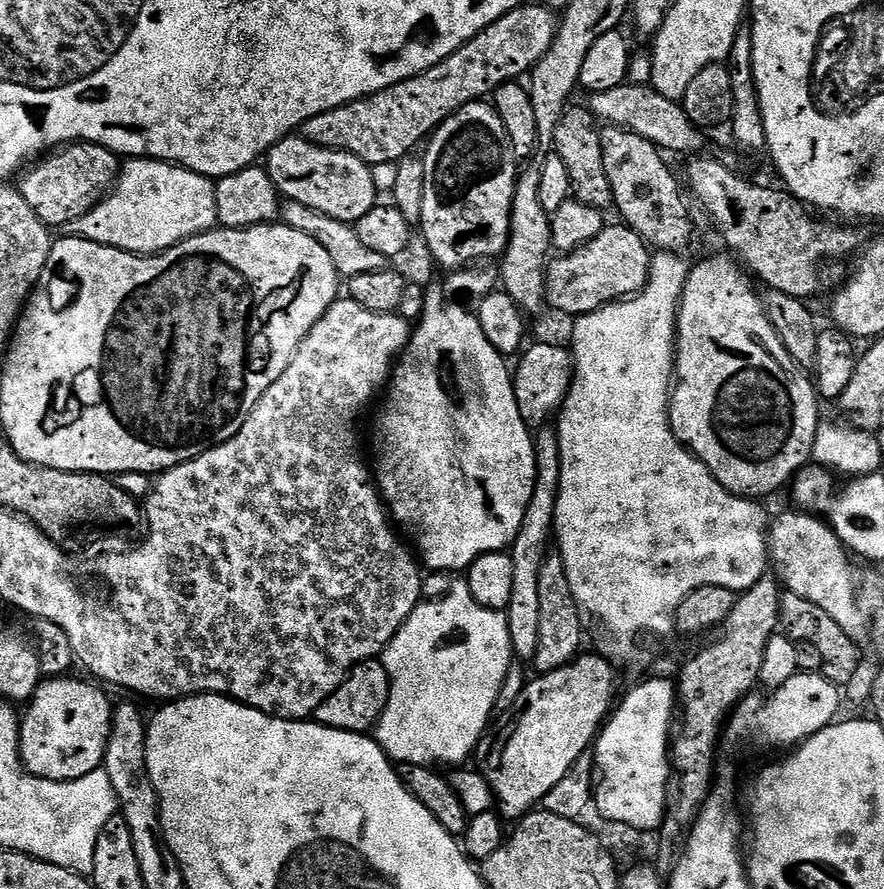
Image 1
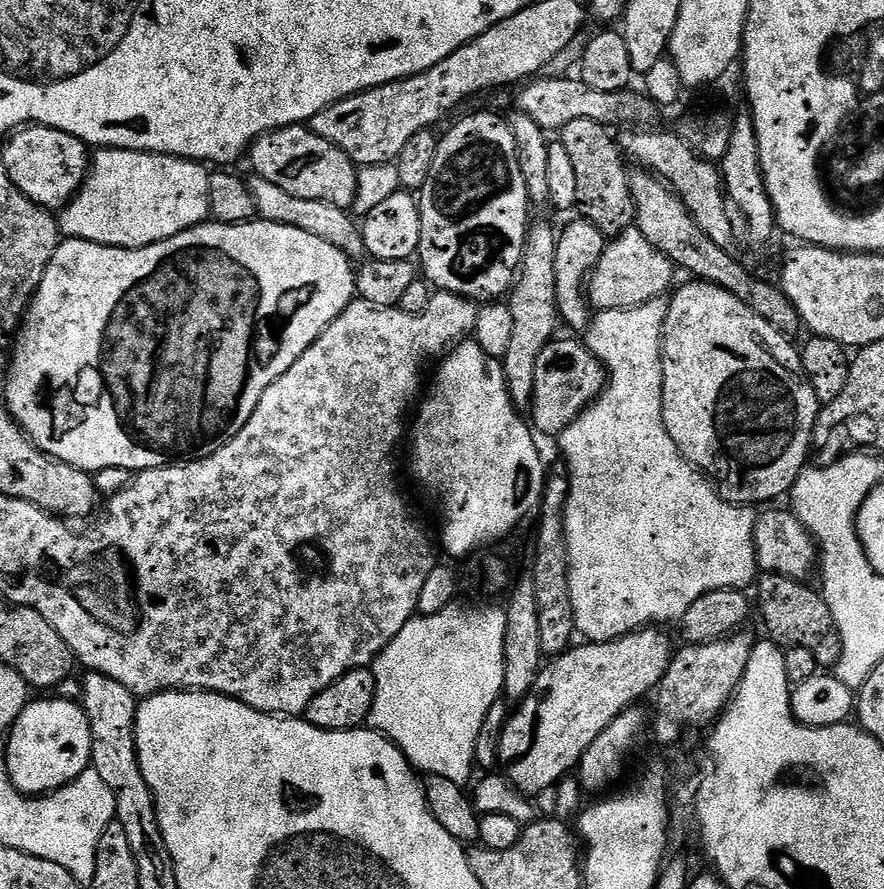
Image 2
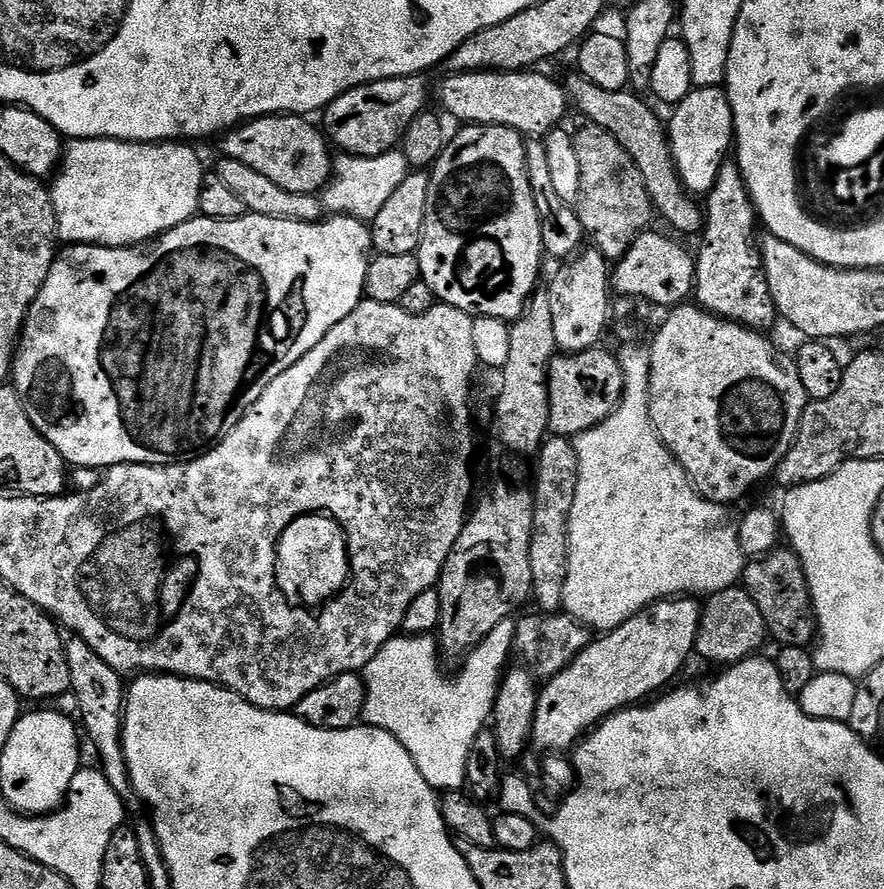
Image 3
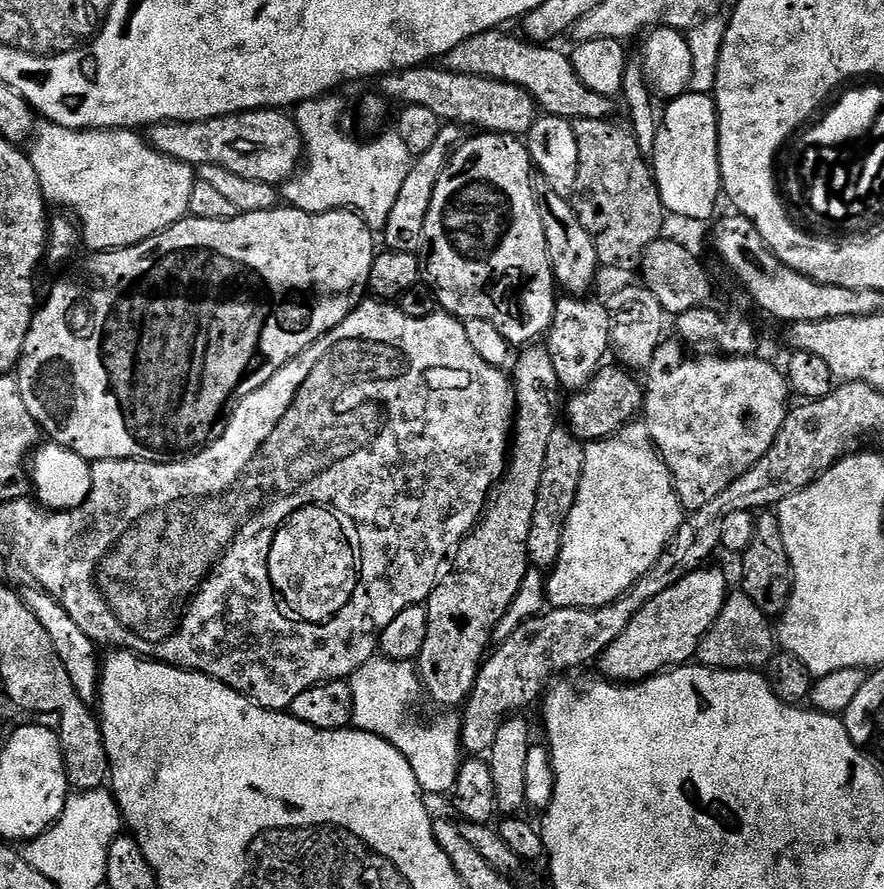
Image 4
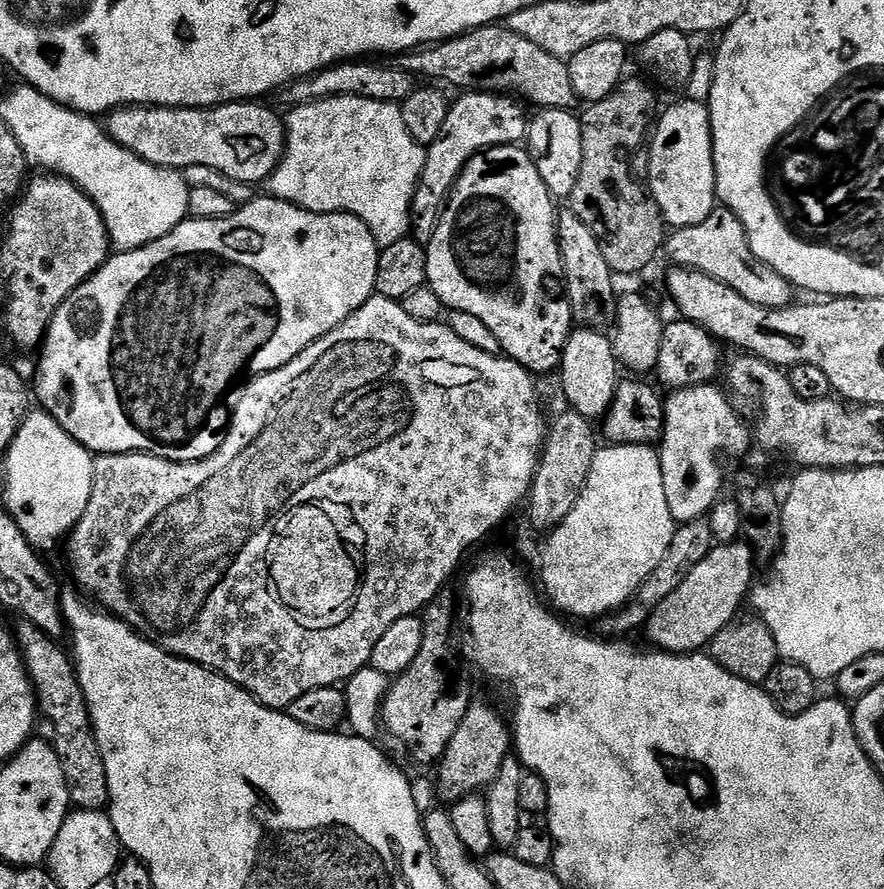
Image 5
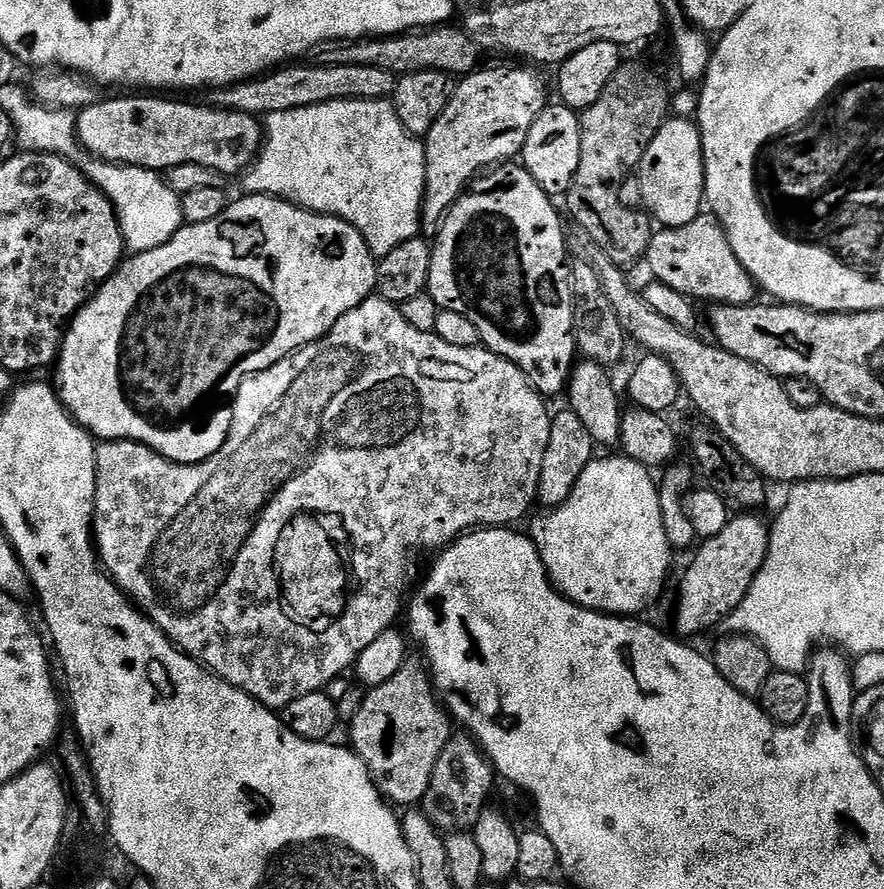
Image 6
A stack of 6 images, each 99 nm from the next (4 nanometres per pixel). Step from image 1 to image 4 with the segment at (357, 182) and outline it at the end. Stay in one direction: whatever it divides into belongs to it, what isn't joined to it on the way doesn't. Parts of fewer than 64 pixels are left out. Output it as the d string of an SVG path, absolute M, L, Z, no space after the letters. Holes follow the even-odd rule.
M257 108L254 112L239 112L193 124L153 124L151 132L152 147L178 162L222 166L232 174L242 174L242 178L277 186L287 184L296 175L306 156L304 138L295 119L284 110Z

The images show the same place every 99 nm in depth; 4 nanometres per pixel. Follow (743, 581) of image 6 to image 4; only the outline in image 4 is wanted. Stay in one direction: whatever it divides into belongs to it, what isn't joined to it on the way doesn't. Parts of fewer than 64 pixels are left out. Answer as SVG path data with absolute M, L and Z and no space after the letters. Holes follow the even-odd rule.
M711 567L699 568L642 606L634 622L626 626L622 638L610 642L598 661L598 667L607 679L613 682L649 680L665 670L687 665L695 657L702 638L710 626L714 626L718 614L722 614L722 606L730 594L727 578Z

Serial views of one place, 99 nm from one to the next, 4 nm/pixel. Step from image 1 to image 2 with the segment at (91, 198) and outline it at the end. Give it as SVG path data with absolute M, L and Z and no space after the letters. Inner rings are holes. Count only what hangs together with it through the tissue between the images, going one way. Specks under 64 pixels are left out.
M34 124L11 133L6 143L2 162L6 166L6 174L10 174L10 182L14 182L30 202L47 212L63 212L88 179L90 148L79 136L48 128L45 124Z

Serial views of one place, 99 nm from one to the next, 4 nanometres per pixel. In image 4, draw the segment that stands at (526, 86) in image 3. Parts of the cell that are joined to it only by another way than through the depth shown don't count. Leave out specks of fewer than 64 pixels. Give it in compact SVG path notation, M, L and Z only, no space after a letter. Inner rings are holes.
M443 66L402 68L379 77L378 84L379 95L394 102L397 100L397 105L426 106L426 110L438 114L440 121L461 126L469 124L472 130L503 132L506 136L520 138L534 127L538 119L536 99L518 85L450 72Z

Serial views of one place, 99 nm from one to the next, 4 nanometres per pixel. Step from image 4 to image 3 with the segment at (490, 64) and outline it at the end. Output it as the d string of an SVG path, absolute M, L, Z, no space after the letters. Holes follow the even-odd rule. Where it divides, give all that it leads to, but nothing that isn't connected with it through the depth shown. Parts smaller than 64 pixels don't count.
M573 74L566 80L566 91L575 111L577 108L584 115L585 121L602 126L602 130L610 130L610 134L624 147L626 154L634 158L638 170L642 170L646 190L659 219L661 216L673 228L673 233L685 232L688 236L694 235L693 237L703 233L705 209L701 205L699 208L696 205L699 203L684 189L672 157L672 145L668 142L665 121L660 121L659 114L643 100L644 96L632 90L602 90L602 86L594 86L594 82L579 74Z

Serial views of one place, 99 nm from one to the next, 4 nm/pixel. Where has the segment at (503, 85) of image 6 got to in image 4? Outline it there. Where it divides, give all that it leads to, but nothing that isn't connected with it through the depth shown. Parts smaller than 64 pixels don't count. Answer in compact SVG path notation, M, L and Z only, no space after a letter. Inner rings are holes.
M445 123L441 127L438 138L430 150L419 153L413 159L410 174L406 174L406 182L402 182L402 190L394 202L394 210L390 210L390 218L386 218L386 226L382 229L382 240L386 243L387 251L410 254L420 254L425 251L426 214L430 214L430 200L434 198L434 186L438 186L438 178L442 178L442 170L446 170L452 153L462 143L461 125Z

